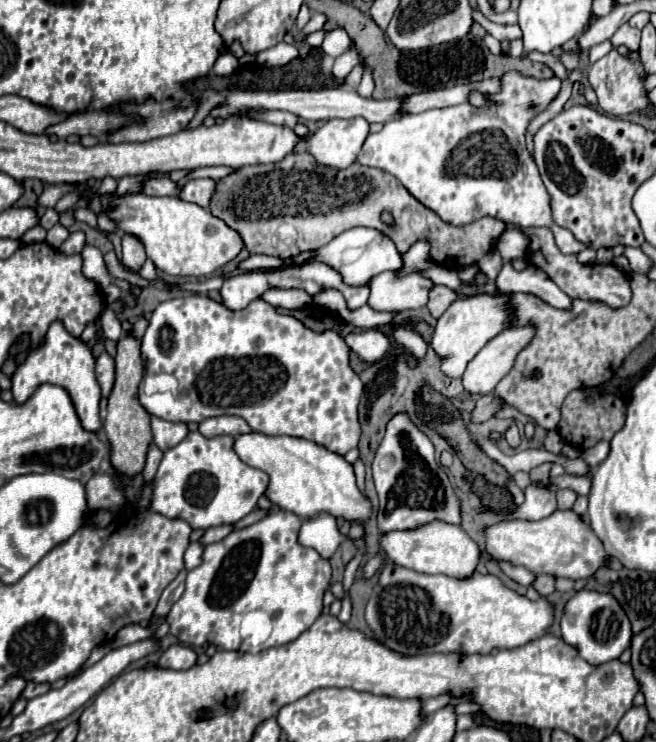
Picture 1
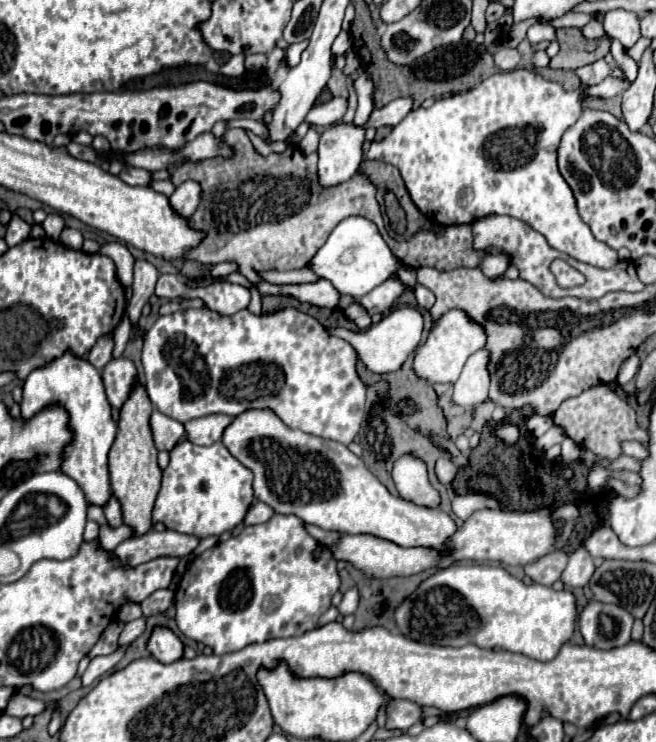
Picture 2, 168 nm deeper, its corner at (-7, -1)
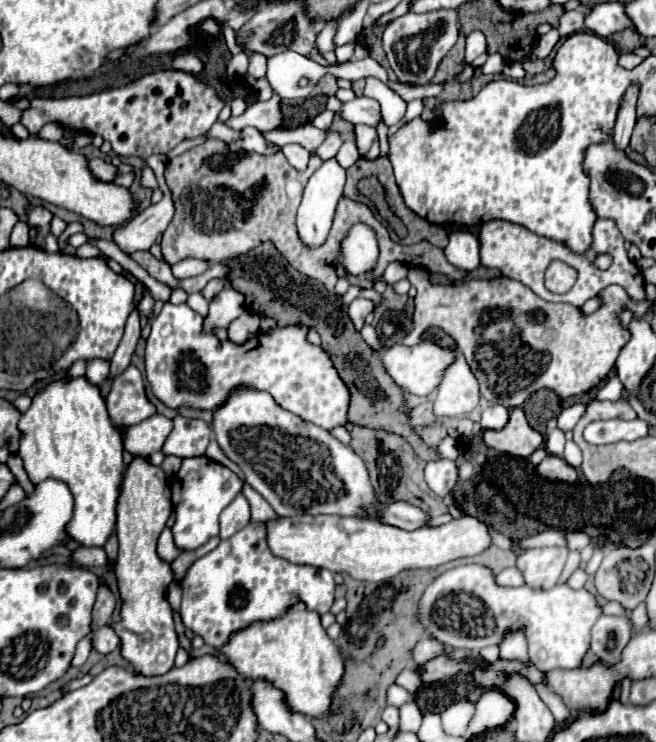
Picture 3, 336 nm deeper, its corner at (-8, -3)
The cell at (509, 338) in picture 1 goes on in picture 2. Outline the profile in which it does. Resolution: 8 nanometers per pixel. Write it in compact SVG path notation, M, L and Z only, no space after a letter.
M483 348L469 356L459 380L455 382L455 394L453 400L461 406L475 406L483 400L487 400L487 388L491 384L489 376L489 364L491 354Z

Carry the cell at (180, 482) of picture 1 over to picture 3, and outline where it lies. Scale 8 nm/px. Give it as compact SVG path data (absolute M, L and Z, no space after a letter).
M200 456L182 460L182 468L172 480L172 504L176 512L176 524L172 526L174 542L180 550L196 550L210 538L218 536L218 516L220 512L242 492L242 480L226 466Z

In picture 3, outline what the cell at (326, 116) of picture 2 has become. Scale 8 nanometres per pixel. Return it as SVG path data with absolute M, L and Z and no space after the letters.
M336 96L328 98L328 110L340 114L352 124L368 124L372 128L378 128L382 114L380 114L380 104L372 98L360 96L352 102L340 102Z

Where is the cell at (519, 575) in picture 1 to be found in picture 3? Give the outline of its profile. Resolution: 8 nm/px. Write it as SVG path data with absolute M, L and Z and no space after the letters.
M534 548L516 556L516 568L522 572L526 586L532 586L534 590L548 590L556 586L566 556L566 548Z

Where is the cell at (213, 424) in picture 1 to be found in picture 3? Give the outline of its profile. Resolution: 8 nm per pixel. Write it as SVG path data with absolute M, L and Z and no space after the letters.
M176 416L174 428L166 438L162 452L164 456L178 456L178 458L202 456L208 446L210 434L212 434L212 428L206 422Z

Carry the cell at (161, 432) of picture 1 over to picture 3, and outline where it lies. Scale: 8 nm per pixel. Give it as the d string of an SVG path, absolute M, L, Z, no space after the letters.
M154 414L136 426L124 428L120 434L124 450L128 450L132 456L150 456L152 452L158 452L164 446L170 432L172 432L172 420Z

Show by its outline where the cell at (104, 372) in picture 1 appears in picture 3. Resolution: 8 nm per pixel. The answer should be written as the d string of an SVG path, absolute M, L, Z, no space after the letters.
M128 366L126 372L114 378L106 406L116 428L138 424L156 414L154 404L146 396L142 374L136 366Z

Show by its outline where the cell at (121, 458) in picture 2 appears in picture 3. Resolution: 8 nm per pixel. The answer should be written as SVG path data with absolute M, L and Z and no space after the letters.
M136 456L132 460L132 464L126 468L122 494L118 500L116 536L120 542L120 550L118 550L114 572L118 578L118 590L120 590L120 598L122 598L122 606L120 606L122 620L118 622L118 636L122 642L120 654L130 662L130 666L134 668L136 674L144 674L144 676L166 674L174 666L174 656L180 648L178 636L174 630L172 608L166 600L166 586L172 580L172 570L170 570L170 564L164 562L156 554L156 540L158 540L160 532L164 530L170 514L172 514L172 502L170 502L170 480L168 480L168 476L162 472L162 468L152 466L146 458Z

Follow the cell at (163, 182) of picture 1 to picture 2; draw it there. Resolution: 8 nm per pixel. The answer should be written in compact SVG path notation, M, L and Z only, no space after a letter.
M125 166L123 172L119 174L119 178L121 178L125 184L131 184L131 186L149 186L149 184L153 182L151 172L141 170L141 168L133 168L133 166Z

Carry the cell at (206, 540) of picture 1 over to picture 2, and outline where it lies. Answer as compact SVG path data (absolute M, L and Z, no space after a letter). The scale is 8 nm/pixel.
M151 530L143 536L135 536L135 538L121 542L115 548L115 554L125 564L137 566L137 564L149 562L159 556L183 558L183 556L191 554L199 546L199 542L201 542L201 538L197 538L197 536L179 534L173 530L165 530L165 532Z

